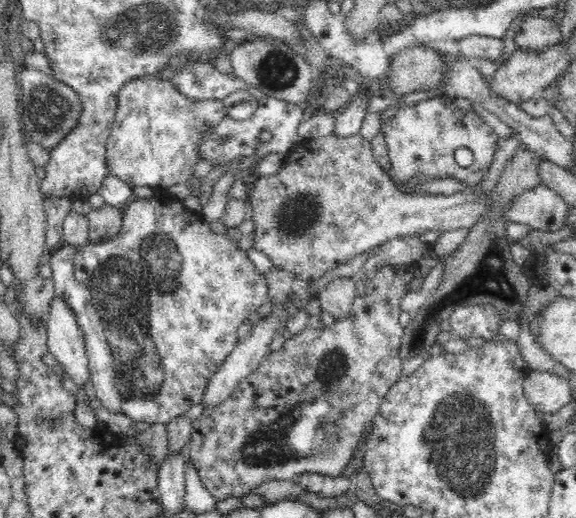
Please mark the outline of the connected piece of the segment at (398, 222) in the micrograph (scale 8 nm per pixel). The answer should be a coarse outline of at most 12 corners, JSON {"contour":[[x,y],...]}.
{"contour":[[361,134],[251,191],[253,247],[304,285],[492,197],[403,194]]}

